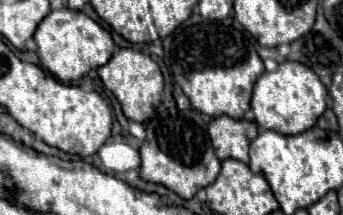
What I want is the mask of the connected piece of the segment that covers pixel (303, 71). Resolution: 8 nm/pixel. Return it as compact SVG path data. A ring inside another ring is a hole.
M285 61L277 67L277 71L263 73L257 79L251 107L259 127L277 131L281 135L297 135L315 127L317 119L327 109L327 89L309 67Z

